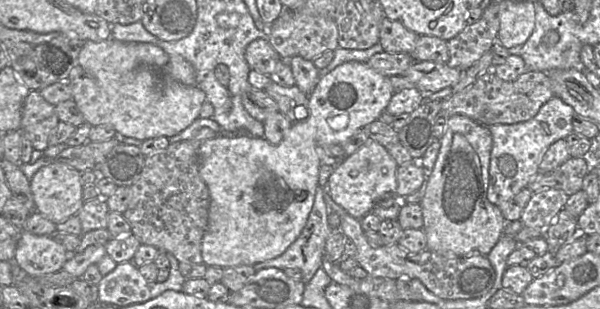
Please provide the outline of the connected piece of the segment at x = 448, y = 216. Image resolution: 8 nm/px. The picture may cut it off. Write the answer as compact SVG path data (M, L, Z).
M457 114L447 119L440 143L420 202L427 249L444 256L487 256L507 223L500 208L487 198L492 134L487 126Z

